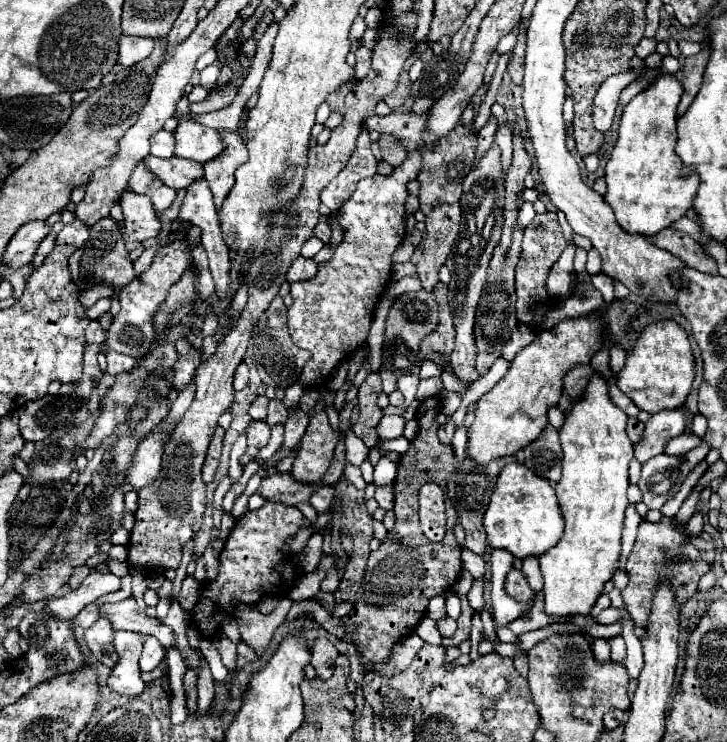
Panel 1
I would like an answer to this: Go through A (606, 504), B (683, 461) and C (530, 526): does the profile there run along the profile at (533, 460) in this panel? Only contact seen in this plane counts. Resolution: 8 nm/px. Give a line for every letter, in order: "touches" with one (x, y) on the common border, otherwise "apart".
A: touches (561, 456)
B: apart
C: touches (537, 475)

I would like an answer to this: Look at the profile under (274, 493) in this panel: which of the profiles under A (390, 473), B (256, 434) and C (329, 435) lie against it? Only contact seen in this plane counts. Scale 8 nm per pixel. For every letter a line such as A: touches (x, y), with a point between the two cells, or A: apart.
A: apart
B: apart
C: touches (303, 482)

